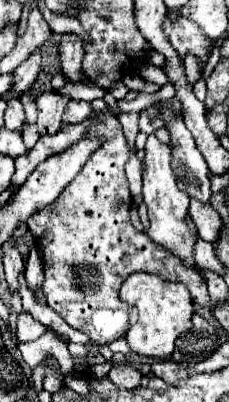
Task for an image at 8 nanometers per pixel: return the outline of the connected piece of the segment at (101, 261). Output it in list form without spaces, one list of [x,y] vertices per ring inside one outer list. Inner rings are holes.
[[[106,109],[100,113],[92,113],[92,117],[100,117],[102,123],[92,127],[92,135],[104,135],[104,143],[90,155],[88,163],[82,167],[80,175],[76,175],[76,179],[62,191],[60,199],[56,203],[52,203],[52,207],[44,207],[44,211],[38,211],[30,221],[28,221],[28,229],[36,235],[36,243],[42,249],[44,255],[44,297],[48,301],[48,305],[74,329],[80,329],[82,333],[86,333],[92,341],[96,343],[110,343],[118,337],[124,337],[128,327],[132,323],[136,323],[136,309],[128,303],[124,303],[118,297],[120,285],[122,281],[134,273],[134,271],[148,271],[154,273],[162,279],[168,281],[178,281],[184,283],[192,295],[192,301],[200,307],[210,307],[210,295],[208,295],[208,287],[206,287],[206,279],[204,273],[198,267],[188,267],[182,263],[180,257],[172,255],[168,249],[156,245],[152,239],[148,239],[148,235],[138,233],[132,223],[130,223],[130,209],[132,206],[132,196],[129,191],[128,181],[125,175],[125,165],[130,156],[128,141],[124,136],[121,124],[116,115],[108,113]],[[56,279],[78,279],[78,293],[56,293]]]

